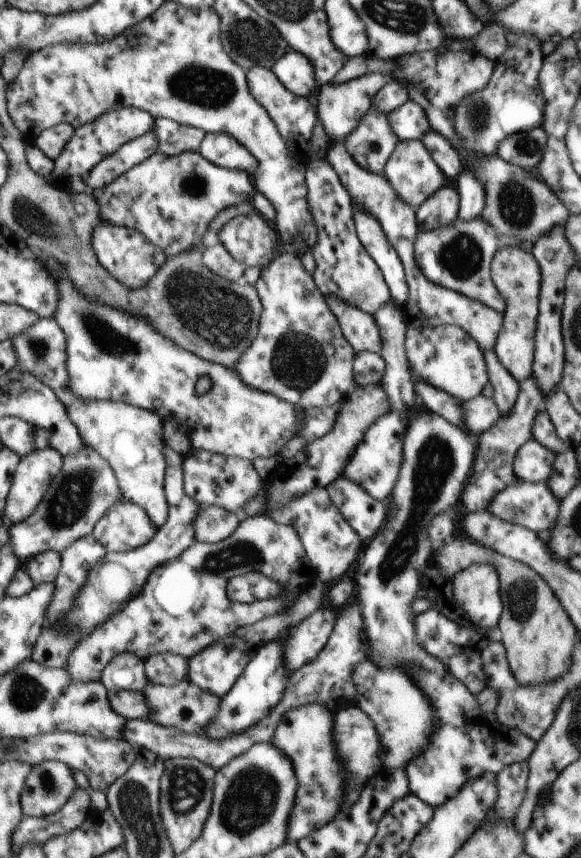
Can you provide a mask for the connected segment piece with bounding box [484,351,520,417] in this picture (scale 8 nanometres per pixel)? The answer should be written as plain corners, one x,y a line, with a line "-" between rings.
484,351
488,369
489,383
493,386
496,406
504,417
509,414
519,397
519,382
513,378
508,369
498,360
495,351

